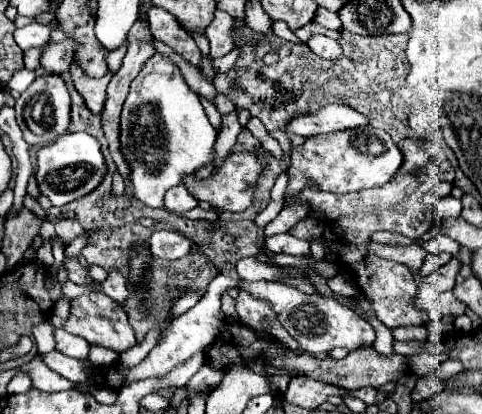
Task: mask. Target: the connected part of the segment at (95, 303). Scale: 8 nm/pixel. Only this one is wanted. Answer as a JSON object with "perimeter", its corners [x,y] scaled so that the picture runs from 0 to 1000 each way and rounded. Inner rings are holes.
{"perimeter":[[[185,708],[185,713],[168,713],[168,717],[151,722],[147,756],[143,756],[143,771],[135,775],[131,795],[151,804],[151,809],[172,814],[189,833],[222,838],[222,843],[234,843],[243,853],[255,853],[284,829],[255,742],[214,708]]]}

